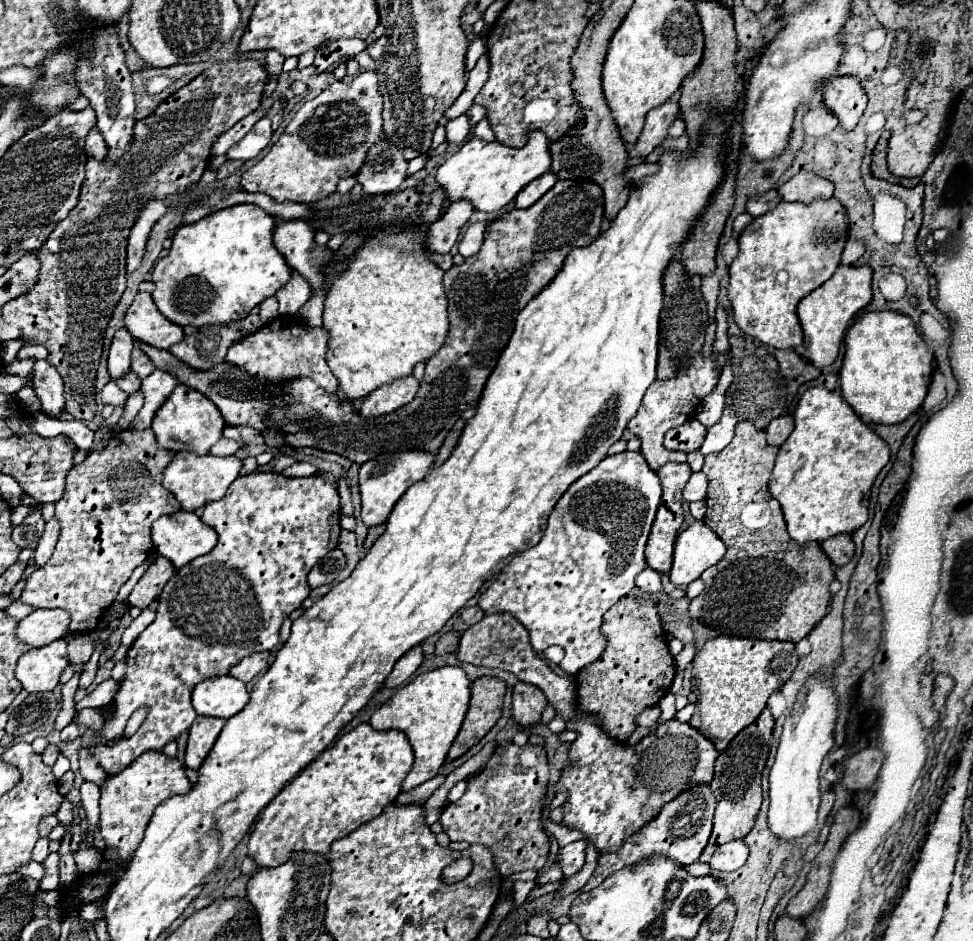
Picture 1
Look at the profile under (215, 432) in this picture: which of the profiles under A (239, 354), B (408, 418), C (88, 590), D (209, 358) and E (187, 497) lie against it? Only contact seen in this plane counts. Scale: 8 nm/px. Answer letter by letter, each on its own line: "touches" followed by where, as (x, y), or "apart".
A: apart
B: touches (208, 398)
C: touches (158, 443)
D: apart
E: touches (192, 452)

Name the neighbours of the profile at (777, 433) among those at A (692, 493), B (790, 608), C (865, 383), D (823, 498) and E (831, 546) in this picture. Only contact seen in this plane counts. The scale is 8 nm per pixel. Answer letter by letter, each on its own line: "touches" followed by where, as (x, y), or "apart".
A: apart
B: touches (768, 441)
C: apart
D: touches (791, 430)
E: apart

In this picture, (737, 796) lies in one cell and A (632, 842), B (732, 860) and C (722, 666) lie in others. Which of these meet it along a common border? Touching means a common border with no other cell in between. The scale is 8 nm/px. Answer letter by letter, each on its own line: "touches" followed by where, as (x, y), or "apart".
A: touches (712, 821)
B: touches (722, 845)
C: touches (743, 729)

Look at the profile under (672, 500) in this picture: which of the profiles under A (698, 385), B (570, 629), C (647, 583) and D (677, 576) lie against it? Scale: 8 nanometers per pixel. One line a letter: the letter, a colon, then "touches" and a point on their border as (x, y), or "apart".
A: touches (671, 462)
B: touches (654, 517)
C: touches (654, 569)
D: touches (673, 552)

